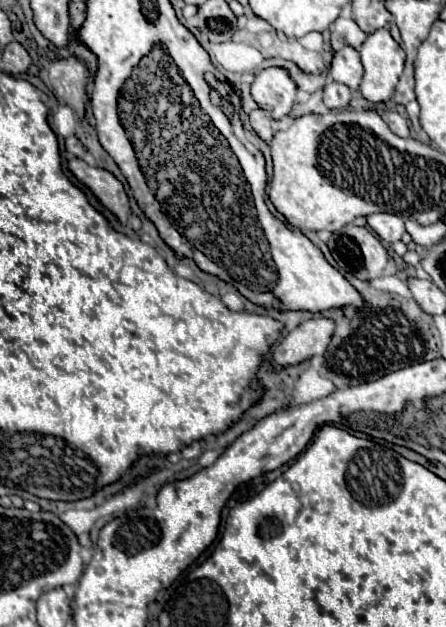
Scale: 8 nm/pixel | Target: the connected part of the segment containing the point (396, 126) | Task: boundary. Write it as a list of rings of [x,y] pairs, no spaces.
[[[389,111],[389,113],[385,115],[385,119],[387,119],[389,129],[391,129],[395,135],[399,135],[399,137],[409,137],[409,123],[407,123],[405,117],[401,117],[401,115],[395,113],[395,111]]]

